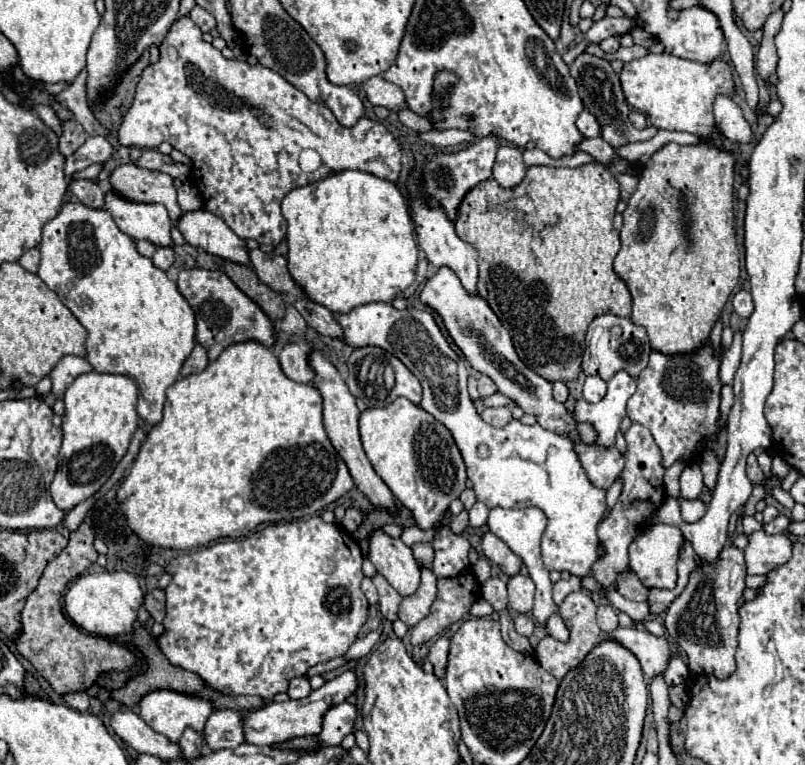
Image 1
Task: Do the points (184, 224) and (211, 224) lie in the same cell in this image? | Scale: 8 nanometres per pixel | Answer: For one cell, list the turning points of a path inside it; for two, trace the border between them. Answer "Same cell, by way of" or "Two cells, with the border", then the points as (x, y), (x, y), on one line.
Same cell, by way of (198, 220)

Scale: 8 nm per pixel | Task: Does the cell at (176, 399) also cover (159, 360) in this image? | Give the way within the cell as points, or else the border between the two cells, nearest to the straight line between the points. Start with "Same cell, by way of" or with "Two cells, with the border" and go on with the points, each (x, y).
Two cells, with the border (149, 427), (156, 425), (163, 418), (167, 389), (181, 377)

